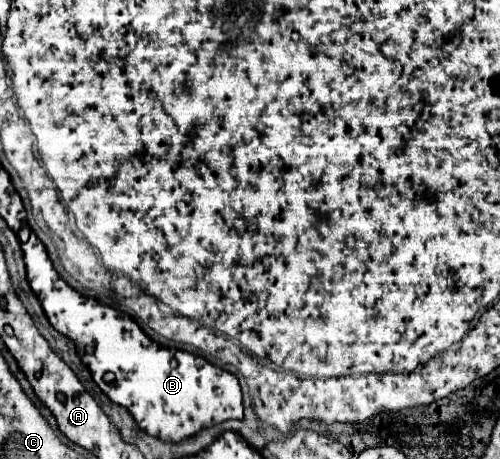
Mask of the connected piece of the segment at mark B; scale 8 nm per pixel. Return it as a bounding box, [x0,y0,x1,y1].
[22,234,242,442]

